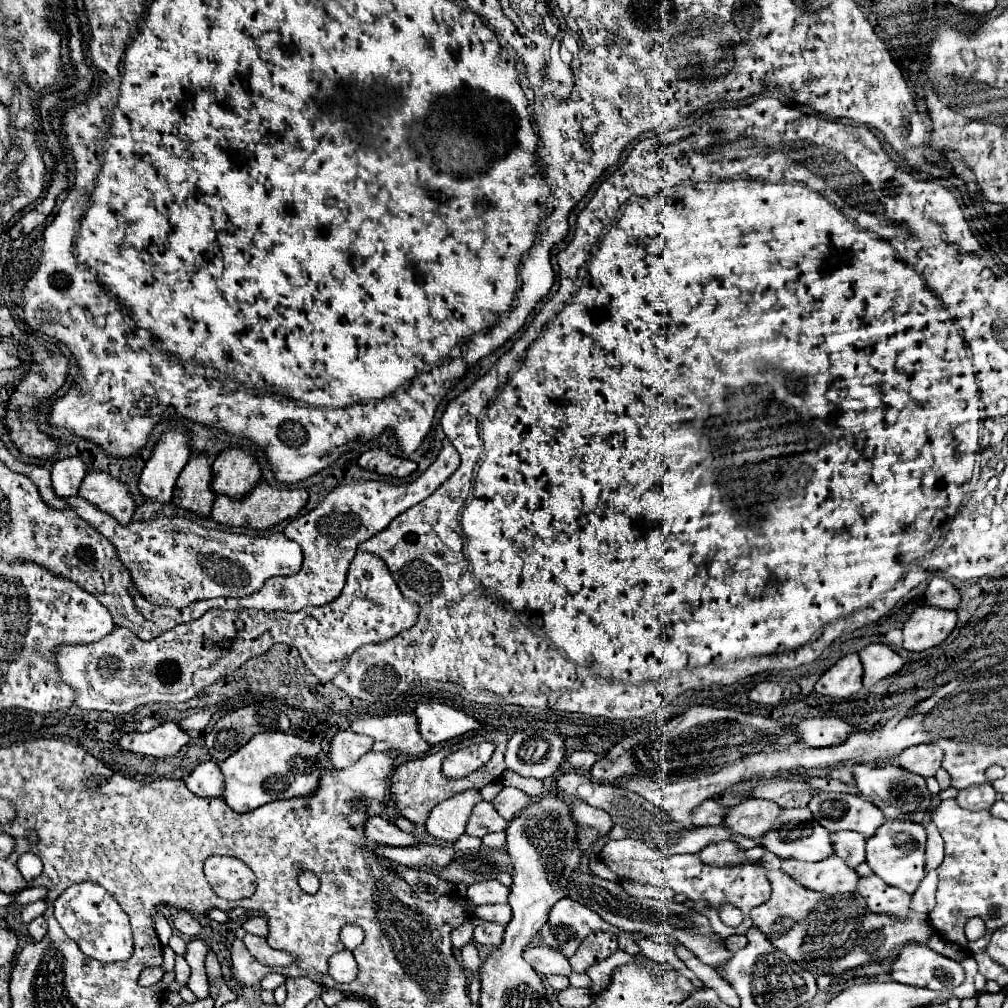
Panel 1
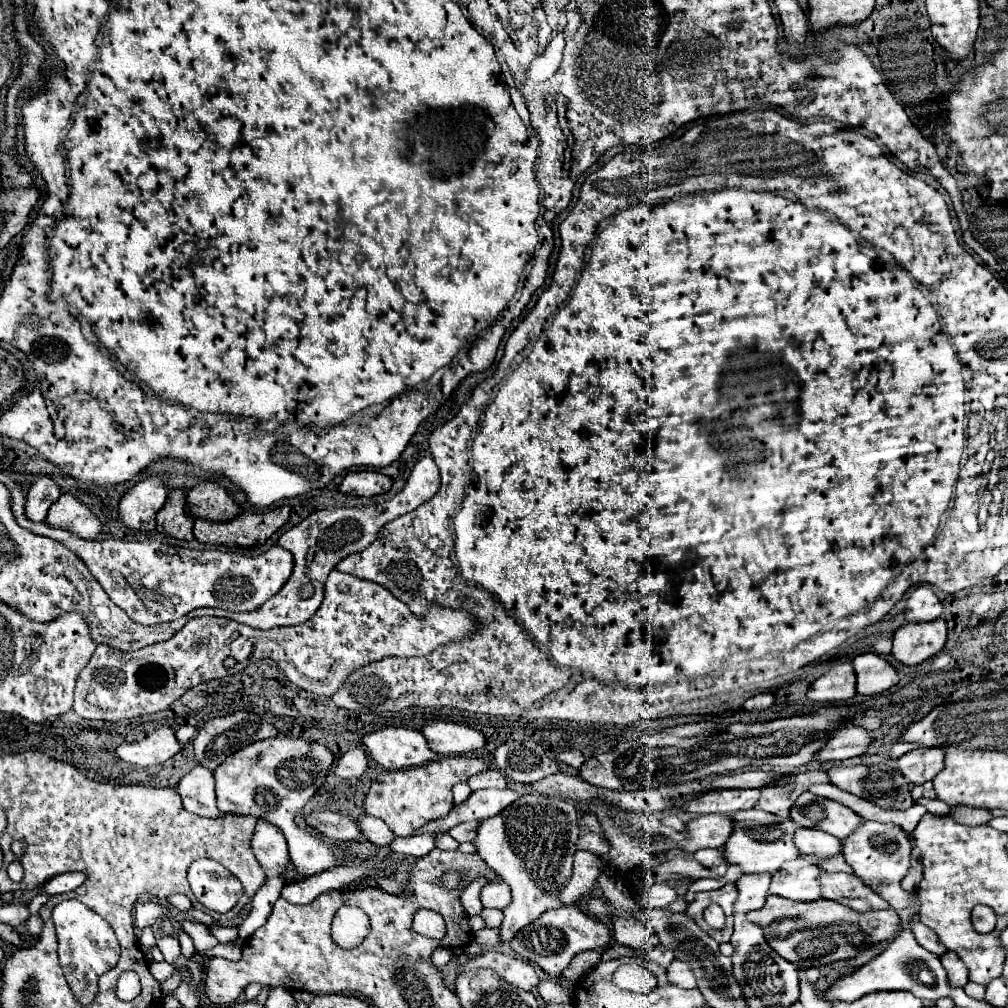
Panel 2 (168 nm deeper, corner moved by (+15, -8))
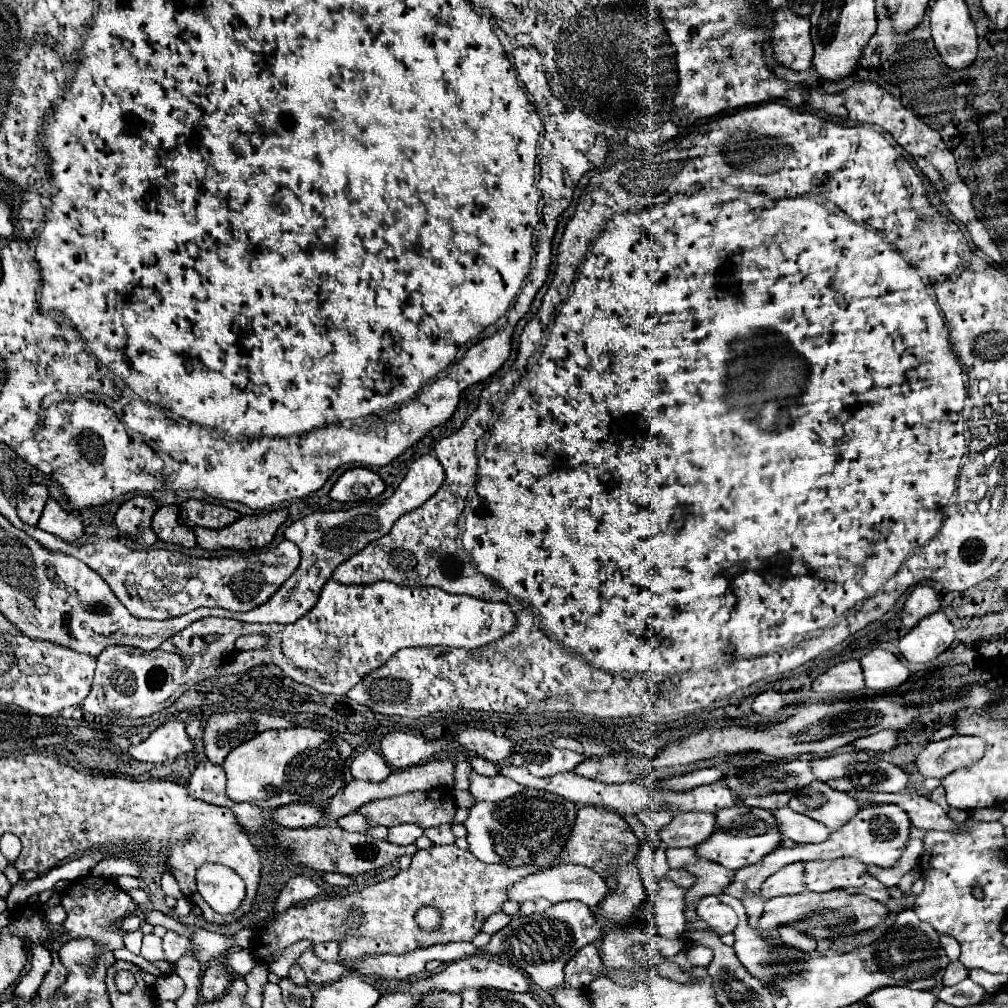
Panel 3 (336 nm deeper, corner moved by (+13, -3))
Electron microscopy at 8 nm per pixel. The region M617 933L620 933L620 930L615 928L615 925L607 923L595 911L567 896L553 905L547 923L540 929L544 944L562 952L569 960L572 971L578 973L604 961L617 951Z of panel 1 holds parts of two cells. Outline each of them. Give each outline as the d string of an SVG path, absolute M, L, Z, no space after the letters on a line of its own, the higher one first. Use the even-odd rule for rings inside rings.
M566 896L553 905L547 923L540 929L540 935L544 944L562 952L569 960L584 937L598 930L620 933L619 928L601 919L595 911Z
M592 931L584 937L573 957L569 958L572 971L584 972L613 955L618 948L617 935L608 931Z

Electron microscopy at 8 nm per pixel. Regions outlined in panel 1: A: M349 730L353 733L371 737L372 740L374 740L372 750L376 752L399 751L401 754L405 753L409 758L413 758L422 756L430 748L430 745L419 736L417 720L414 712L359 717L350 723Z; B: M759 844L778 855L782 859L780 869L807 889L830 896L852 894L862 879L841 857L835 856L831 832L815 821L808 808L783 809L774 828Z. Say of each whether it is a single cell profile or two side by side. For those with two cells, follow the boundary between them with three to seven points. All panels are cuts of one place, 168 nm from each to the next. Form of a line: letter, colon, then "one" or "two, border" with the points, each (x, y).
A: one
B: two, border (834, 855), (816, 861), (796, 858), (784, 858), (782, 860)

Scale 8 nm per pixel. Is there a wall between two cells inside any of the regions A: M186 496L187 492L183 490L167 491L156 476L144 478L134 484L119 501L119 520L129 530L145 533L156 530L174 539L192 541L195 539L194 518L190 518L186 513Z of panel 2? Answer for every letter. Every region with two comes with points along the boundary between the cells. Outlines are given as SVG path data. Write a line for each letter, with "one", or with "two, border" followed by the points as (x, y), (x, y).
A: two, border (169, 491), (163, 504), (155, 513), (155, 529)

